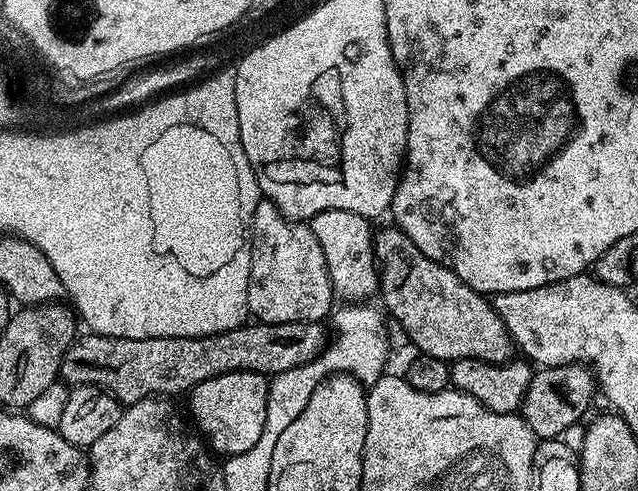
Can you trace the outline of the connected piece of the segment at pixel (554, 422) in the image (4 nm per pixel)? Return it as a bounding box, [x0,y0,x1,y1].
[520,365,596,441]

